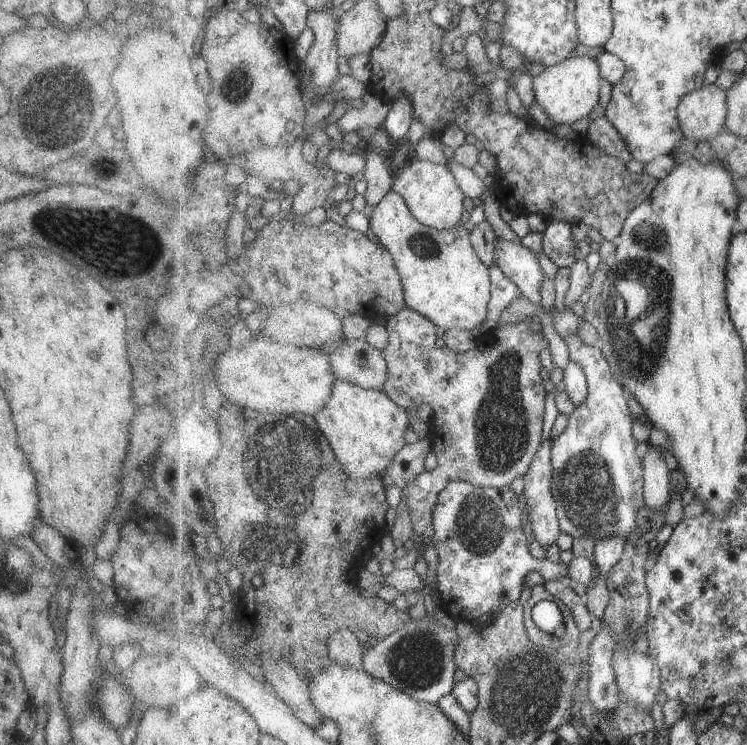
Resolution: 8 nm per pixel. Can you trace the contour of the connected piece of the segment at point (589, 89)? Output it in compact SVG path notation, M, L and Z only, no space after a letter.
M573 57L561 64L546 67L534 78L535 94L538 104L544 109L554 125L573 124L589 116L601 98L602 72L597 59Z

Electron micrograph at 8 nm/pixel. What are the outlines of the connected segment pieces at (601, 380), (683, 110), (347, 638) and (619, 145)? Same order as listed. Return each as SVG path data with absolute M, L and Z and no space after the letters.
M577 333L565 338L569 360L580 364L588 378L587 400L568 416L568 425L554 440L552 448L553 492L558 504L562 532L572 538L594 538L596 541L619 536L630 538L638 528L638 512L646 508L644 499L644 462L637 456L637 442L633 438L633 414L629 410L628 391L615 378L611 365L600 344L587 345Z
M719 83L705 84L703 88L684 97L678 106L678 119L687 138L706 141L726 128L728 92Z
M340 629L331 636L331 658L342 665L363 668L363 646L359 644L355 633L349 629Z
M603 115L591 123L591 130L589 130L591 140L601 146L605 152L610 155L627 162L632 158L632 152L627 146L625 138L619 129Z

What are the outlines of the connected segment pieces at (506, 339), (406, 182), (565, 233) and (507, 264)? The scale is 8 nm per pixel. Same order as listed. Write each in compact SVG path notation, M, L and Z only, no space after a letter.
M408 305L397 314L387 318L386 332L388 342L384 351L389 374L387 377L387 394L403 406L403 392L411 395L417 405L429 404L434 410L435 420L439 422L439 432L443 433L441 454L438 454L438 467L434 471L422 472L414 481L402 490L403 505L408 508L412 528L420 535L427 550L424 554L429 570L437 573L440 561L432 536L434 533L433 513L438 495L453 481L467 481L481 487L503 488L511 486L513 480L524 477L531 468L534 458L542 447L543 422L545 422L545 398L547 390L541 378L541 356L539 352L548 347L543 333L532 330L530 317L515 325L499 327L487 338L487 346L479 343L473 350L456 353L447 348L435 347L436 324L413 310Z
M409 159L408 165L399 171L395 180L391 189L405 197L413 216L419 222L439 230L452 229L464 222L467 211L463 208L463 202L466 194L448 165Z
M549 220L544 233L544 254L558 267L569 268L575 266L578 262L575 252L577 252L577 241L573 238L573 226L571 223L560 220Z
M500 239L496 244L496 262L501 270L522 290L530 302L541 305L542 284L546 277L537 262L537 256L522 243Z

